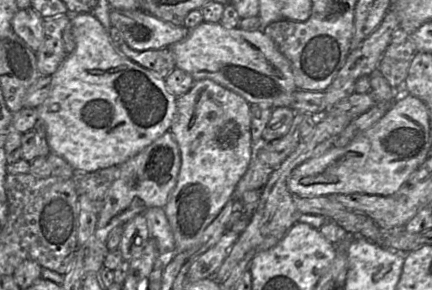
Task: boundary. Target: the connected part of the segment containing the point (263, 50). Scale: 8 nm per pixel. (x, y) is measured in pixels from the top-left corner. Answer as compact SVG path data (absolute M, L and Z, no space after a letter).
M202 22L192 28L188 35L179 42L167 47L175 59L175 66L188 74L195 81L210 79L241 97L250 105L265 106L271 109L291 107L295 92L298 90L292 69L287 58L281 53L274 41L263 30L247 31L239 27L228 28L219 23Z

